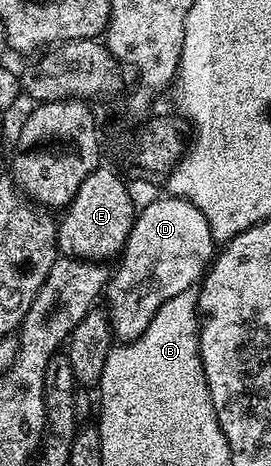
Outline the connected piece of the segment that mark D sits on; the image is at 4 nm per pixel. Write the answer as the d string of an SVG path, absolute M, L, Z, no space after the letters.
M161 196L155 202L137 211L134 227L122 250L118 270L110 275L110 283L104 291L104 302L110 316L110 329L114 331L115 339L122 342L135 342L152 324L152 316L172 296L180 296L180 292L191 289L205 275L212 259L216 254L216 243L208 228L208 220L204 220L204 212L196 208L187 198Z

